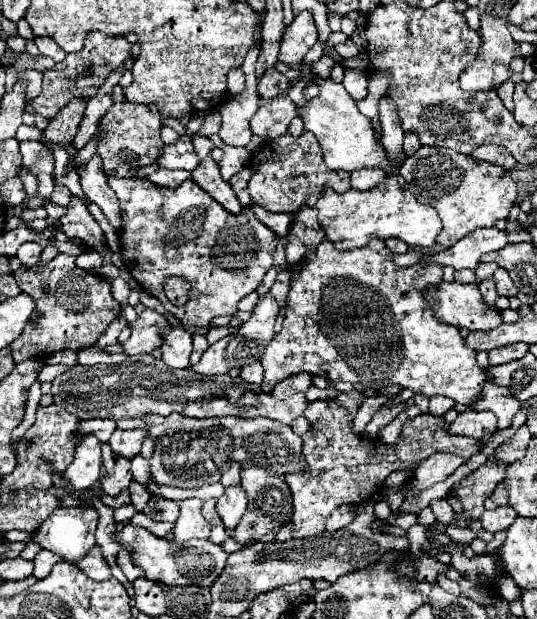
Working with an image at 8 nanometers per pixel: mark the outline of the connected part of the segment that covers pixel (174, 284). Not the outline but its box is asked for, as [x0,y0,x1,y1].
[165,279,189,305]

